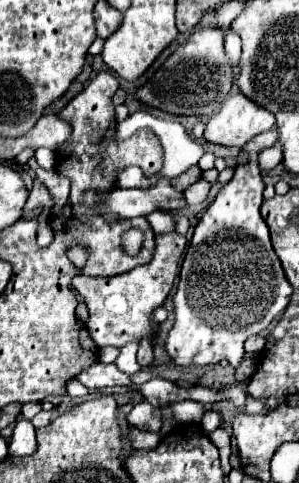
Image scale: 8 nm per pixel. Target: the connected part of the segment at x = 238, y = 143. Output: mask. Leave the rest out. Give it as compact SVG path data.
M234 90L222 104L220 112L210 116L204 138L220 146L242 148L250 138L270 130L276 124L274 114L250 102L242 92Z

